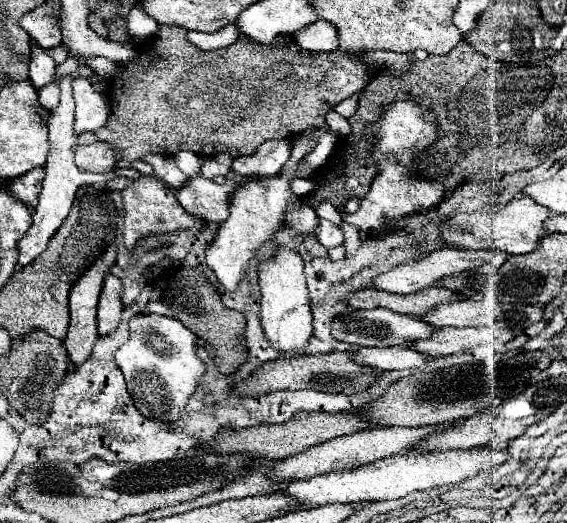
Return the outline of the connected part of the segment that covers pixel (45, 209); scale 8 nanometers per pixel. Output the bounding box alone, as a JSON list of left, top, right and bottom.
[18,76,88,266]

